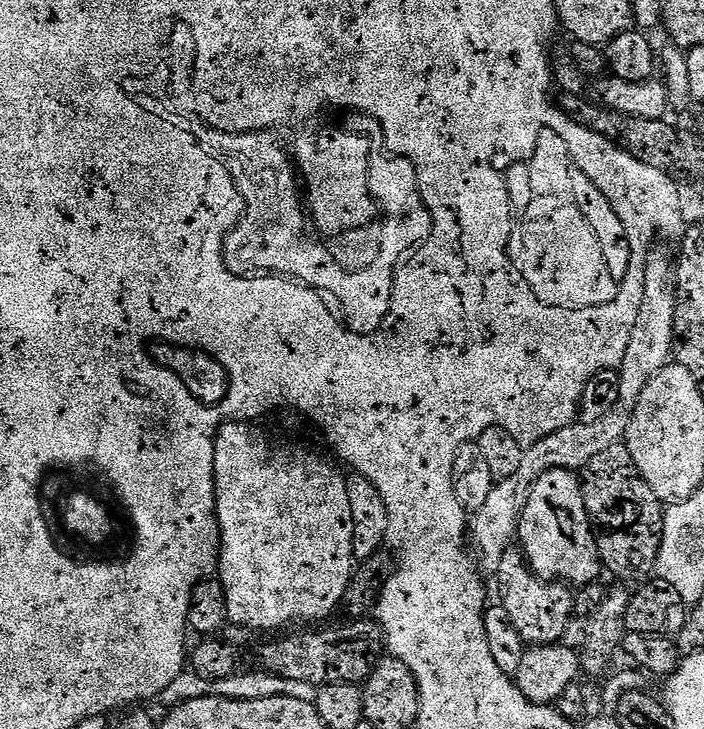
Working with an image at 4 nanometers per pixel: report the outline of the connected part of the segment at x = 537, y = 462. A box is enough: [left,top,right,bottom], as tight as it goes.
[532,248,678,471]

